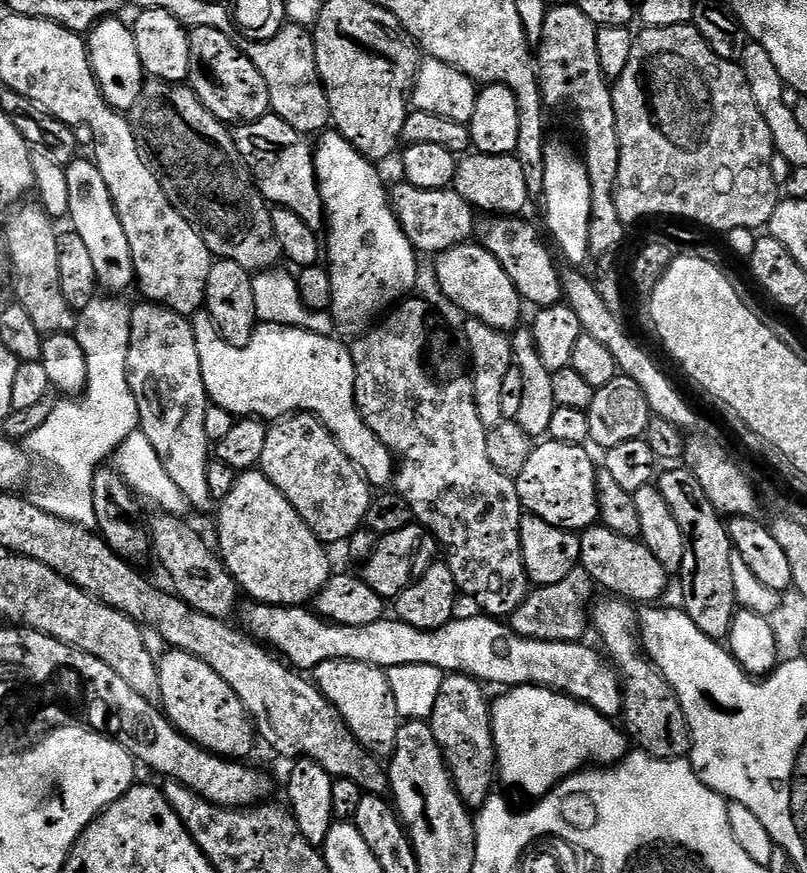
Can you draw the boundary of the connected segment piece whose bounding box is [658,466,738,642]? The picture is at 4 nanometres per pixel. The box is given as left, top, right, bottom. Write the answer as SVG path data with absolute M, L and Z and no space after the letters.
M672 466L669 472L661 471L658 487L670 514L682 529L684 553L682 566L678 573L680 596L684 599L682 610L711 640L720 642L727 637L732 625L733 614L738 610L735 596L734 575L731 570L731 554L734 551L732 540L728 537L727 523L722 519L716 507L706 498L706 490L698 478L687 467Z

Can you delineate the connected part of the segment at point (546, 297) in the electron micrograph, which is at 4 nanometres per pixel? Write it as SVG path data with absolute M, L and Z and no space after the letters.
M519 215L484 218L481 219L484 220L481 224L479 221L475 225L474 232L482 247L490 254L494 254L494 258L498 258L498 266L502 266L506 274L510 274L510 282L514 282L521 301L528 303L529 300L530 303L536 304L537 309L551 308L552 305L561 303L562 300L561 269L556 268L555 262L552 261L553 253L542 232L542 237L540 237L539 230L530 221L520 219L524 218Z

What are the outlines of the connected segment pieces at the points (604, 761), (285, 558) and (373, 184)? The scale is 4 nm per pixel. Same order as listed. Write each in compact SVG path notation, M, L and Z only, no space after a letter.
M522 684L501 691L497 700L490 704L490 723L492 737L496 747L496 766L498 780L512 788L521 788L531 798L539 798L552 791L560 781L578 772L585 771L586 766L611 766L620 763L626 755L626 736L616 728L611 719L598 710L582 702L563 696L550 688L539 688L536 684Z
M249 470L239 473L232 489L219 501L215 512L216 540L220 543L218 555L232 579L243 591L244 588L248 591L251 599L260 600L263 604L304 606L323 590L329 576L333 575L334 568L328 561L329 549L320 543L298 510L286 502L284 495L264 477L263 472Z
M328 130L314 144L313 166L324 204L328 244L326 240L326 267L332 287L330 320L341 332L341 337L359 338L377 323L397 302L405 299L416 284L416 259L418 253L406 238L402 226L390 203L390 192L376 173L377 165L350 146L339 132Z

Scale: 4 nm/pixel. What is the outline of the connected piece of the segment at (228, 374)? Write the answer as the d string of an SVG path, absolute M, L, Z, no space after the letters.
M201 310L190 317L192 322L192 329L194 330L194 342L198 346L198 362L200 363L201 378L204 383L204 389L208 391L208 399L211 403L217 404L222 410L226 410L234 418L259 418L265 422L275 422L285 416L293 414L307 414L310 416L317 416L321 422L326 426L326 430L338 442L338 446L342 446L342 450L346 454L346 458L350 458L350 462L354 462L354 466L362 473L364 479L368 481L369 485L377 486L376 484L388 485L394 478L394 457L384 444L381 443L372 431L364 424L363 418L360 416L360 411L356 408L356 402L352 391L354 390L354 368L352 362L352 353L347 347L344 348L339 344L339 339L331 340L330 337L324 336L323 331L309 332L307 328L291 328L285 324L266 324L263 322L257 323L256 327L252 329L252 337L246 346L234 346L230 342L223 340L219 334L216 333L216 328L212 325L212 319L207 314L207 311Z

